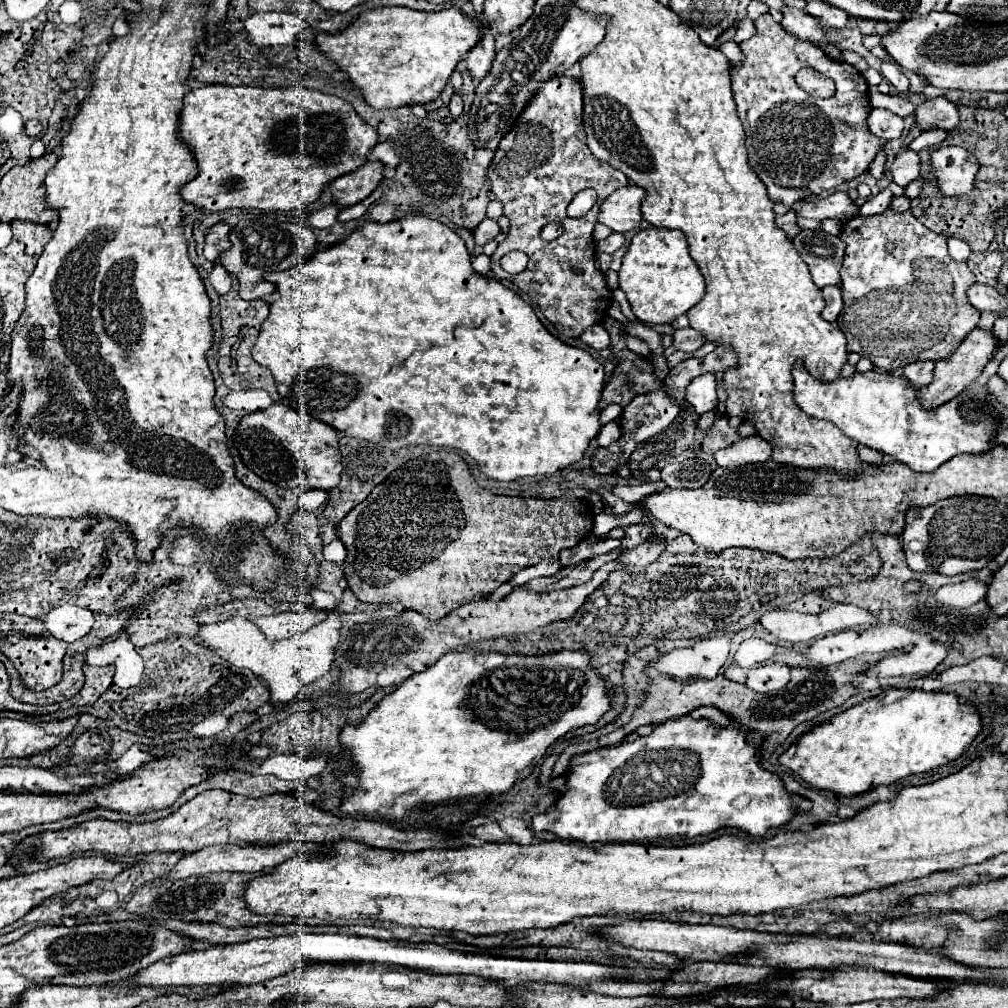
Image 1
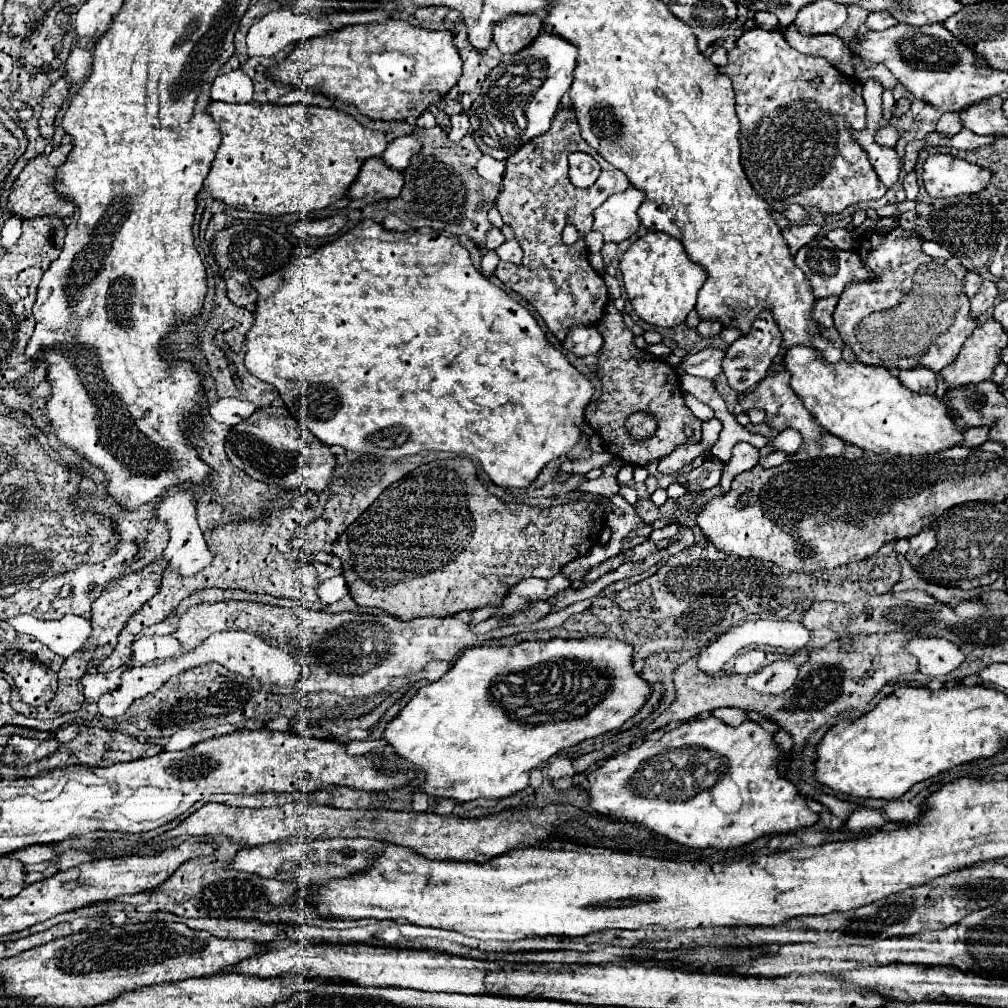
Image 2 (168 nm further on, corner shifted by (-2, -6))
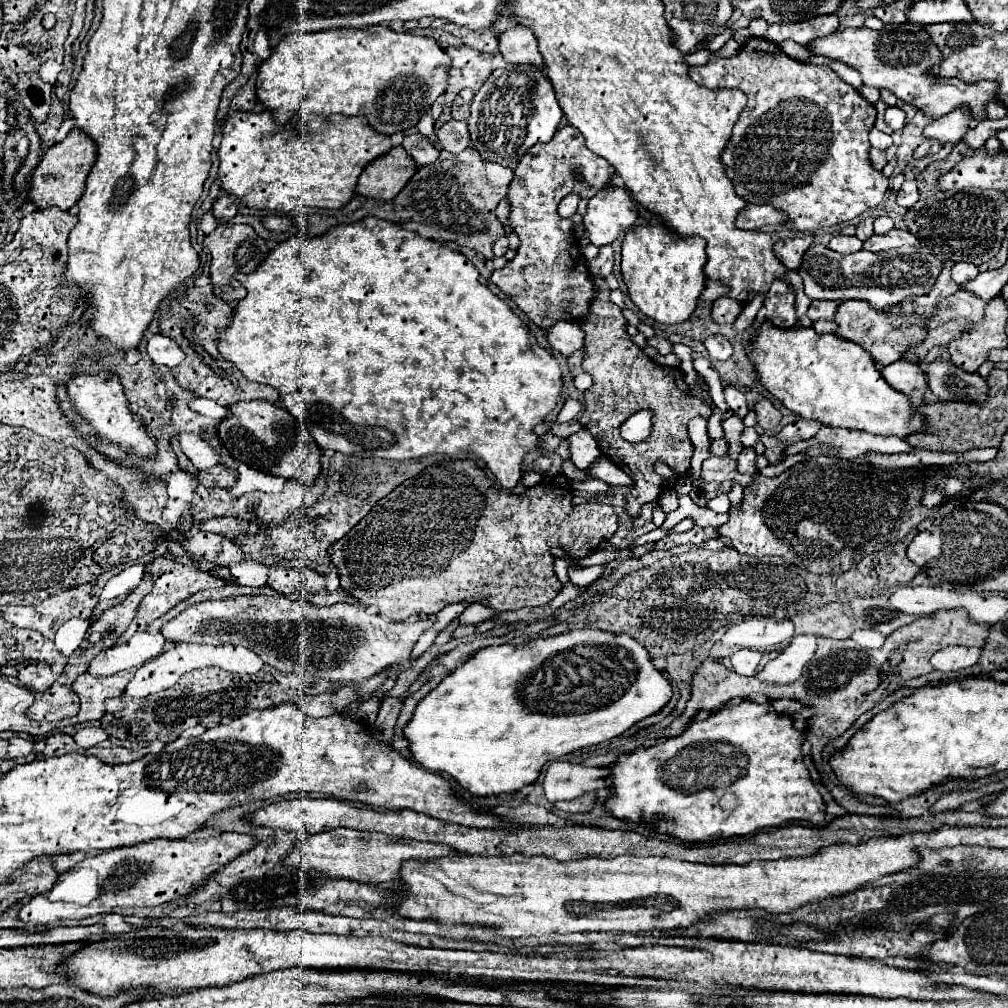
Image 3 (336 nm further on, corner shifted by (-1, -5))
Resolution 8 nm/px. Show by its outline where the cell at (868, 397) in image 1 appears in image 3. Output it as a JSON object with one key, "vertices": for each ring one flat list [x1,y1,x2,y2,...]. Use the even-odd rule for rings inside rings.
{"vertices":[[767,322,759,328,757,338,749,342,749,358,759,372,761,384,801,418,819,420,829,428,899,438,907,438,907,434,915,434,923,426,923,418,915,414,911,400,887,386,873,358,861,346,837,334,817,334,813,328,803,326,779,330]]}

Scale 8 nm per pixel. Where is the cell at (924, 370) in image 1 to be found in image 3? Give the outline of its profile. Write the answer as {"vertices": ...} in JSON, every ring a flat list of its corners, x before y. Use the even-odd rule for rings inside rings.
{"vertices":[[897,360,891,366,883,366,881,374,895,390,901,390,903,394,907,394,915,406,923,402,923,394,927,390,927,376,919,368,919,364]]}

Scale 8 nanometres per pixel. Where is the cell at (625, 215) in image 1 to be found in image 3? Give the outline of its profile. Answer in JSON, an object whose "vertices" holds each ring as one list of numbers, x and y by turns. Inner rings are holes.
{"vertices":[[611,186,597,192,587,206,583,226,595,246,611,244,619,232,629,230,639,216,637,202,625,186]]}

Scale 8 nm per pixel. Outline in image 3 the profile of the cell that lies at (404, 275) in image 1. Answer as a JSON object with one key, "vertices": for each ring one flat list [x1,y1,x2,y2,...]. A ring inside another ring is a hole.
{"vertices":[[365,216,353,224,339,224,317,238,293,236,287,242,281,242,255,272,235,274,235,278,247,288,247,296,239,302,233,322,223,330,219,352,223,358,235,362,247,380,277,388,283,406,307,426,319,448,341,454,371,454,389,460,409,460,409,456,421,458,427,454,475,454,489,464,489,470,503,488,515,488,523,476,525,456,531,450,541,448,539,436,533,430,561,402,563,374,559,362,537,344,535,334,511,306,479,280,477,268,465,254,455,252,441,242,421,238,417,232,405,230,399,224]]}

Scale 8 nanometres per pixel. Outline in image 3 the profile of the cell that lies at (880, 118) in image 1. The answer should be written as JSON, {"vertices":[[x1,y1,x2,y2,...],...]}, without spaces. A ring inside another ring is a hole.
{"vertices":[[873,128,873,130,869,132,869,140,871,140,871,146,881,148,881,150,887,150,887,148,893,144,891,136,885,134,885,132,881,132,881,130,877,130,877,128]]}

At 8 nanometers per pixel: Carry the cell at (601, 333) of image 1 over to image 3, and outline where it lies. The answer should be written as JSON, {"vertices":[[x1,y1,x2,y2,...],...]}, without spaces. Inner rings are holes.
{"vertices":[[557,322,553,328,549,328,547,340,557,352,561,352,563,356,571,356,573,352,583,348,585,334,583,328,579,328,579,324,575,322]]}

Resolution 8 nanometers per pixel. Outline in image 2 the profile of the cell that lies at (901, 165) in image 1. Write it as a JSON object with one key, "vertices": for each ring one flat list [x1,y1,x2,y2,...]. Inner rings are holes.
{"vertices":[[908,173,904,177,904,191,906,191,906,197,916,201,916,195,918,195,918,183,916,183,916,173]]}

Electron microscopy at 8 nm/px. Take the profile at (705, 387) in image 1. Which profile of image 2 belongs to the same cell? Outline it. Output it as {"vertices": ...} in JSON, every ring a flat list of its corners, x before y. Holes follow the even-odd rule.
{"vertices":[[706,347,706,349,682,359,680,369,684,373,716,381,718,373,722,371,722,359,724,359,724,351,720,351,716,347]]}

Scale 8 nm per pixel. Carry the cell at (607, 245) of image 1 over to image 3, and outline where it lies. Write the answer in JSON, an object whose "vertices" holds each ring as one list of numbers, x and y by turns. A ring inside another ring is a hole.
{"vertices":[[601,246,599,248,599,256,589,260,587,268,597,278,609,276,613,272,613,250,611,250,611,246]]}

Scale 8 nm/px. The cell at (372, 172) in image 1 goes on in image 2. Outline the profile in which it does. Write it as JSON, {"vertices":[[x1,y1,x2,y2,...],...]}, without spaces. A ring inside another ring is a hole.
{"vertices":[[372,157,364,161,358,179,348,189,348,195,366,203,378,203,382,199,394,199,400,195,402,185,404,177,400,171,386,167,382,157]]}

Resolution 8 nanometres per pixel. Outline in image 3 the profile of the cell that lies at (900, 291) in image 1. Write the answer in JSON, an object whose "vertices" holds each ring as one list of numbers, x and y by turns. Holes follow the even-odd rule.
{"vertices":[[947,260,943,262,937,284,935,284,935,288,931,288,929,294,917,296,917,298,907,298,901,304,895,304,885,310,875,310,875,308,871,308,871,304,867,304,863,300,843,300,835,314,835,322,839,324,837,334,841,338,847,338,847,340,859,344,863,350,867,350,879,366,887,366,887,364,903,358,903,350,911,350,911,346,919,346,919,342,923,342,923,338,927,338,927,334,929,334,927,324,929,324,933,312,939,308,939,304,959,290,959,284,955,284,951,278,951,266,953,266,953,262,947,262]]}

